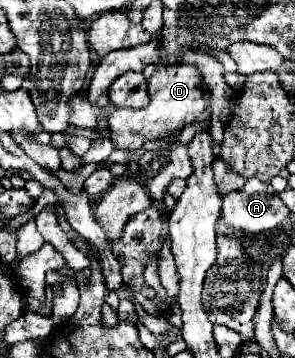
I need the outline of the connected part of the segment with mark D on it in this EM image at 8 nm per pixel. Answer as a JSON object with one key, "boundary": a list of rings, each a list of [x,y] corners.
{"boundary":[[[176,65],[174,69],[158,69],[148,81],[148,95],[150,95],[148,107],[138,109],[138,111],[116,109],[108,117],[110,139],[114,143],[114,149],[138,151],[148,141],[162,139],[162,137],[174,137],[182,127],[192,125],[196,117],[202,115],[206,109],[202,101],[200,85],[202,85],[202,75],[196,67]]]}

